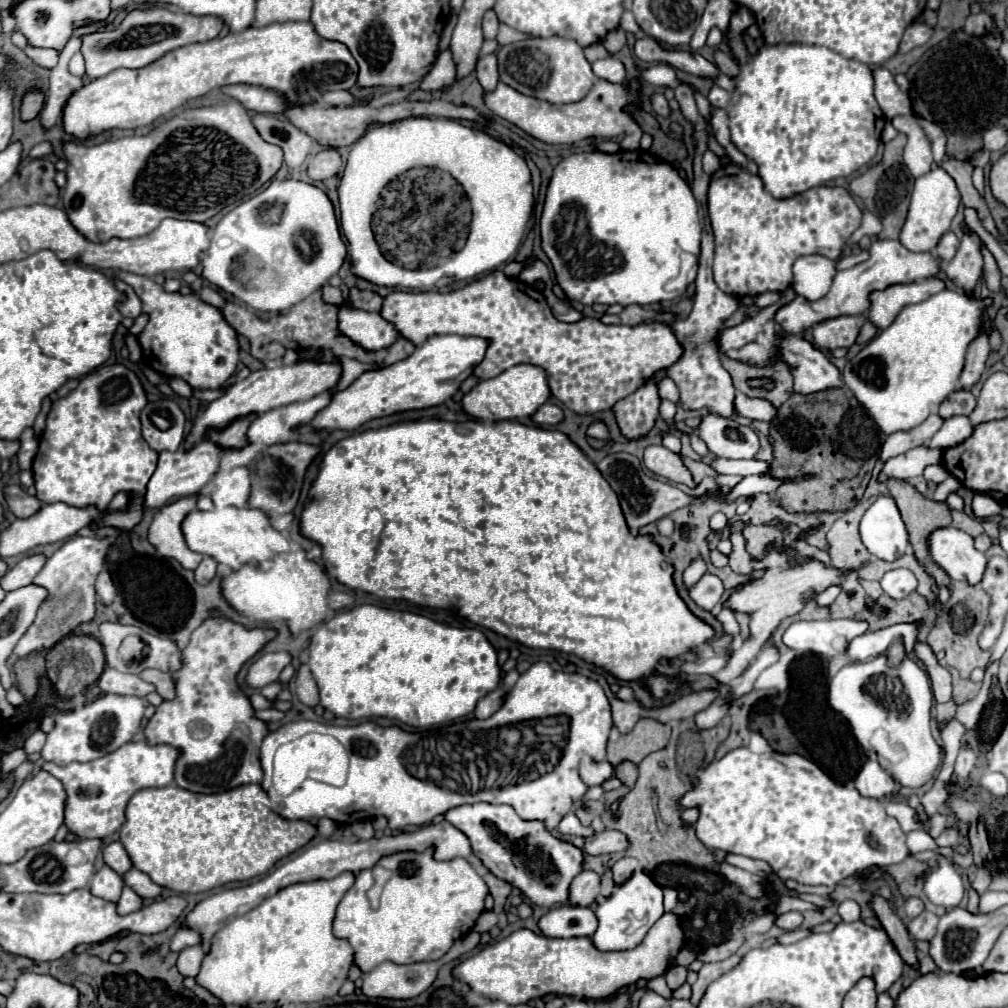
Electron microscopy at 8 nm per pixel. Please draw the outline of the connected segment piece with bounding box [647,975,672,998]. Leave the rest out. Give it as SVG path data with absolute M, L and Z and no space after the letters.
M664 975L654 978L647 982L647 988L655 991L665 998L670 998L672 996L672 991L669 990L667 982Z

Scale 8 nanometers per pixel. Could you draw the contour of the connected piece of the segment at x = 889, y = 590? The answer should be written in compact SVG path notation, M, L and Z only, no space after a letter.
M898 568L898 570L886 572L884 578L880 580L880 584L882 584L882 590L884 590L888 596L892 596L892 598L896 598L896 600L902 600L902 598L906 598L910 592L916 590L916 584L918 584L918 582L916 582L916 578L914 578L914 574L912 574L910 570Z

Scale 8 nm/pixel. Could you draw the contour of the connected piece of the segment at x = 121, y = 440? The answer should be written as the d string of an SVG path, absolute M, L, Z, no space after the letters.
M122 364L100 366L80 378L80 384L64 398L52 402L40 448L32 464L36 498L44 504L68 502L68 506L104 506L112 494L128 490L132 506L128 514L112 514L104 522L92 522L90 528L112 526L118 532L132 532L144 516L140 494L156 470L158 452L152 450L140 434L140 410L148 404L138 376Z

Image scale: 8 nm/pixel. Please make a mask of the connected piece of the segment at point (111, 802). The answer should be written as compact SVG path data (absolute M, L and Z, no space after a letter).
M128 742L120 746L120 750L104 754L104 758L96 758L96 762L72 762L68 766L44 762L42 770L48 770L54 778L58 778L68 794L64 826L80 838L106 838L120 830L126 818L126 804L134 792L168 786L174 780L176 758L178 750L166 744L148 746L146 742Z

